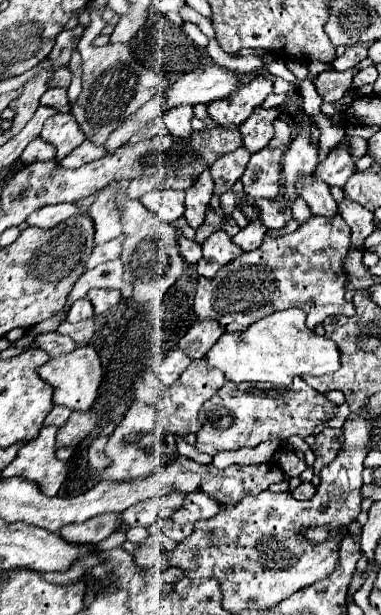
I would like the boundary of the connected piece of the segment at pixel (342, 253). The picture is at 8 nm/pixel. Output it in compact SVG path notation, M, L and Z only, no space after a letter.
M314 215L306 223L302 223L296 231L280 237L264 237L262 245L254 251L242 253L238 259L228 263L228 267L222 267L214 279L198 279L196 285L196 297L194 297L194 311L198 321L214 319L220 323L220 327L226 333L244 331L254 321L260 321L276 311L298 307L308 315L308 327L314 329L318 323L322 323L328 315L348 315L352 317L356 313L356 307L352 301L346 299L346 281L348 273L344 269L344 259L350 251L350 227L342 217L322 217Z

